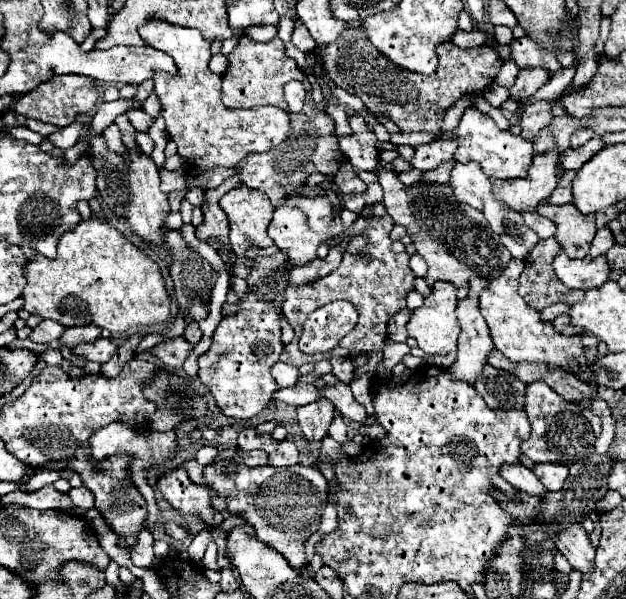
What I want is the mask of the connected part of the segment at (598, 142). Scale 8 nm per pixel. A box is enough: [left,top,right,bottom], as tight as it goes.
[561,136,605,170]

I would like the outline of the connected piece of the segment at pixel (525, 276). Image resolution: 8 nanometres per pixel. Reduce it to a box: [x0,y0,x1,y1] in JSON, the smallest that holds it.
[519,238,585,310]

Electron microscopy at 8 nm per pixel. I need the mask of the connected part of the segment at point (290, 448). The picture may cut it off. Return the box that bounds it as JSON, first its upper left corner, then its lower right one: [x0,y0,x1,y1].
[269,440,299,468]

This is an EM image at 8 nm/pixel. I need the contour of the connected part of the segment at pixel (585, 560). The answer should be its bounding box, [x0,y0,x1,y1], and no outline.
[555,526,595,578]

